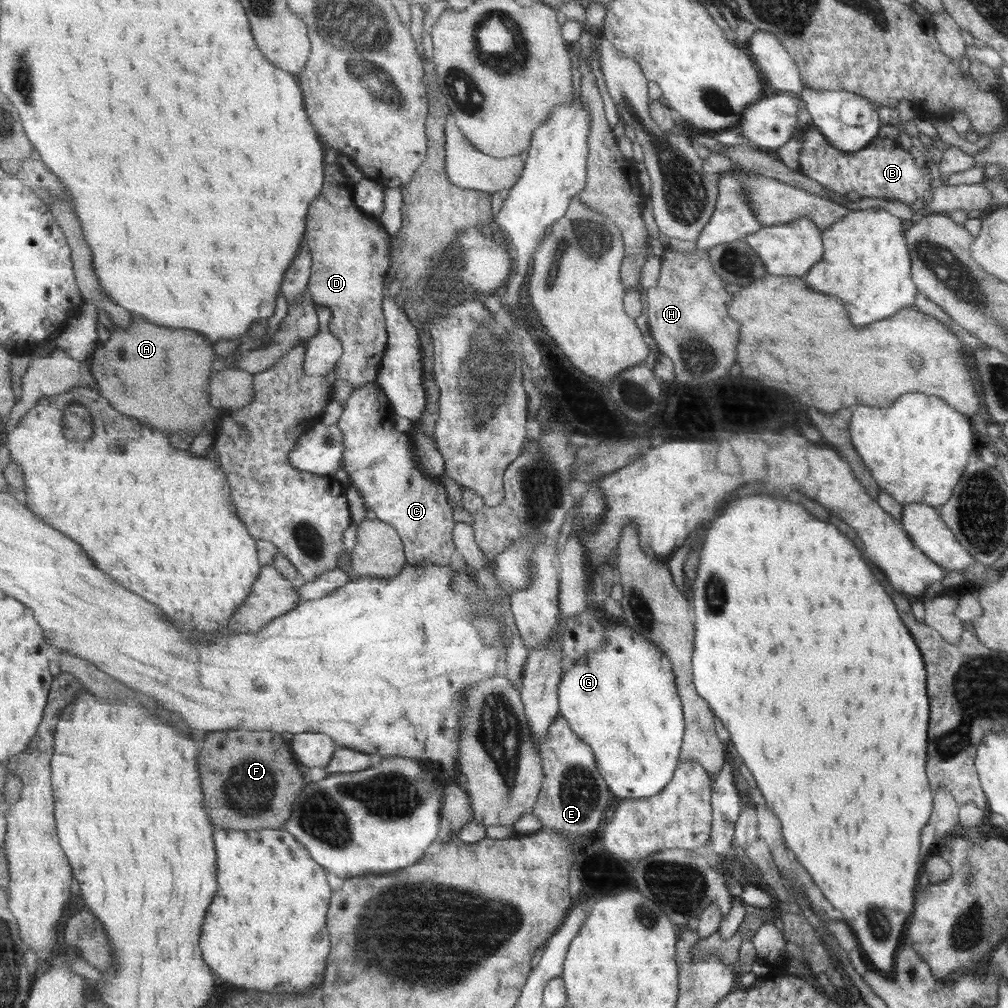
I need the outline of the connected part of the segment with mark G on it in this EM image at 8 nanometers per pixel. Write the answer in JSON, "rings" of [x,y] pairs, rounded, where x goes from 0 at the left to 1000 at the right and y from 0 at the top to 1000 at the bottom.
{"rings":[[[603,610],[596,617],[601,621],[600,633],[602,633],[600,638],[596,640],[596,644],[584,648],[582,652],[576,652],[574,657],[570,658],[566,664],[560,666],[559,674],[557,674],[557,679],[555,680],[556,709],[563,712],[566,718],[566,724],[569,724],[570,728],[573,728],[574,732],[578,733],[578,736],[581,736],[588,742],[593,753],[594,764],[597,765],[598,772],[601,773],[601,777],[609,789],[618,793],[649,791],[658,786],[662,779],[666,778],[670,765],[677,757],[675,748],[678,744],[677,738],[679,728],[681,727],[681,708],[678,706],[677,692],[673,686],[672,670],[670,670],[668,658],[666,658],[664,650],[660,648],[660,644],[654,642],[648,636],[644,636],[642,632],[638,632],[638,629],[630,626],[619,616],[619,613],[609,614]]]}

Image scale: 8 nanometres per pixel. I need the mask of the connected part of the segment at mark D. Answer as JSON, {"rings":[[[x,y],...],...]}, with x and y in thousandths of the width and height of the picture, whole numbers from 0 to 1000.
{"rings":[[[323,163],[323,181],[316,196],[309,201],[304,222],[305,243],[311,253],[310,271],[306,290],[313,301],[324,306],[328,312],[327,326],[330,333],[340,340],[340,353],[333,361],[334,375],[344,377],[351,385],[371,379],[379,366],[379,357],[383,353],[385,327],[381,312],[380,286],[383,287],[383,275],[388,267],[389,234],[380,226],[376,217],[365,213],[351,199],[352,179],[341,173],[338,164]]]}

